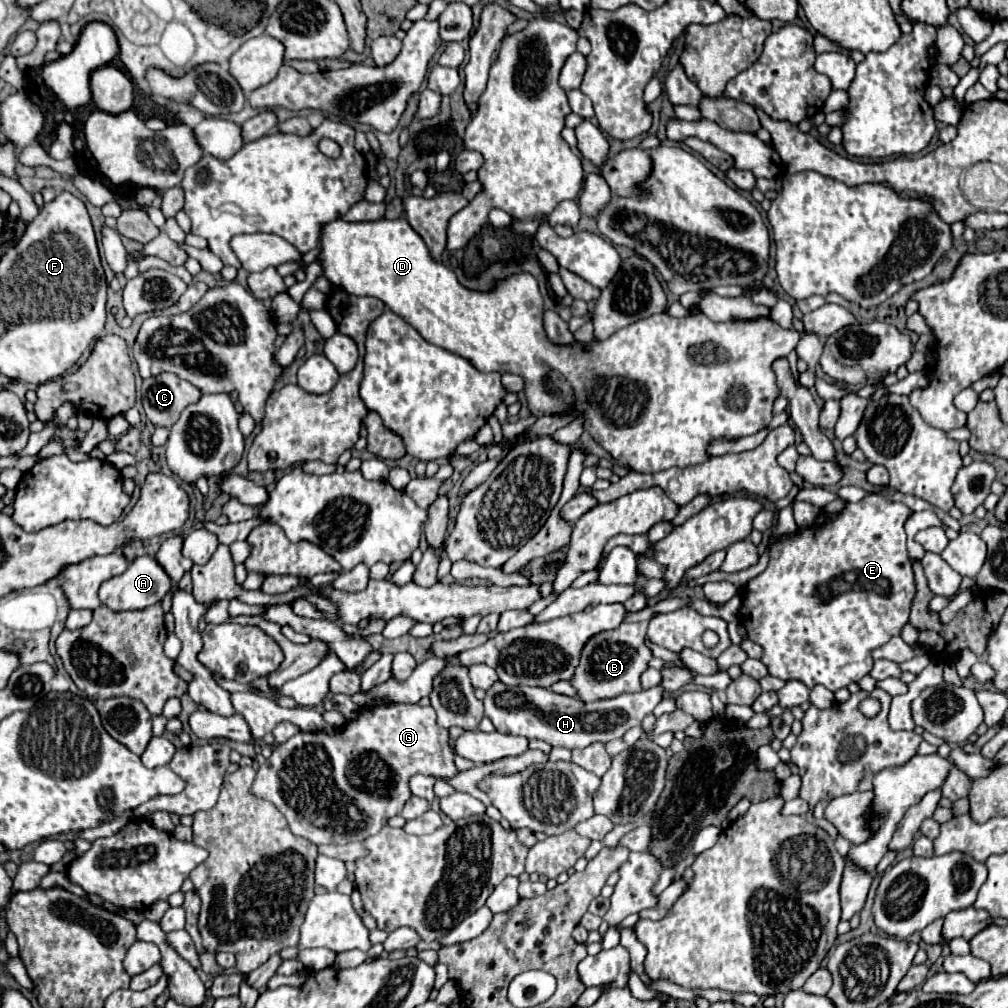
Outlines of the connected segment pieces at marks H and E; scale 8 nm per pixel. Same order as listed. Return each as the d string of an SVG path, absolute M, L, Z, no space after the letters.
M495 682L483 698L485 716L495 724L495 728L503 734L525 736L529 740L545 740L551 746L563 748L585 748L593 742L609 742L621 738L629 728L641 726L641 720L653 712L653 708L663 700L665 688L659 684L655 688L637 692L637 694L623 694L611 700L597 700L585 704L577 698L555 694L553 690L545 688L531 688L531 686L507 686L503 682Z
M867 494L863 500L847 504L835 520L799 530L799 534L771 548L769 566L747 582L741 606L741 624L747 630L747 638L763 648L759 660L771 676L785 682L799 680L807 688L823 684L837 692L871 672L871 650L901 634L909 622L917 592L903 528L911 514L913 510L903 502L891 502L881 494Z

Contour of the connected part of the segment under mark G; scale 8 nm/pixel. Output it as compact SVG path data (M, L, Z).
M377 704L363 706L357 720L349 720L345 726L333 732L299 732L287 742L279 744L273 754L259 766L257 778L251 786L251 794L265 798L277 806L287 818L295 836L303 836L313 844L347 844L365 840L377 834L389 818L397 816L405 802L411 798L409 778L413 774L425 774L433 778L453 778L459 770L453 764L453 752L447 744L447 730L439 728L435 710L417 704Z

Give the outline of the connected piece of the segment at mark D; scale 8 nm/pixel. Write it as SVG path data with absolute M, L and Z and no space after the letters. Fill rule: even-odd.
M341 218L323 224L321 226L321 252L317 256L321 268L323 268L323 276L333 284L339 286L355 296L375 296L379 300L385 302L385 306L395 312L397 316L401 316L403 320L407 320L427 342L441 346L457 356L467 358L477 370L485 370L485 372L511 372L511 374L519 374L523 378L525 384L525 398L527 398L527 408L531 410L533 416L541 418L541 416L555 416L555 414L567 414L567 412L577 412L579 416L583 416L583 428L593 436L595 442L599 442L619 464L629 466L635 472L661 472L667 470L671 466L695 466L701 464L705 460L709 460L707 448L713 440L735 440L741 436L751 436L757 434L759 430L767 428L771 418L773 418L773 400L775 396L779 396L779 388L775 388L775 374L771 372L771 364L773 360L777 360L779 356L787 356L799 342L799 332L797 330L785 330L781 328L777 322L773 320L735 320L735 322L721 322L715 324L713 320L709 320L707 316L699 314L699 316L687 316L687 318L673 318L667 314L655 314L643 320L637 320L625 328L621 328L619 332L615 332L613 336L609 336L607 340L591 340L585 348L575 348L573 344L553 344L543 328L543 296L539 292L537 280L529 274L529 272L519 272L519 274L511 274L503 280L495 282L493 290L487 292L479 292L479 290L469 290L465 288L453 270L449 270L445 264L437 264L431 256L429 250L423 242L423 238L407 224L405 218L397 218L397 220L375 220L375 222L345 222ZM585 402L585 410L579 410L579 404Z

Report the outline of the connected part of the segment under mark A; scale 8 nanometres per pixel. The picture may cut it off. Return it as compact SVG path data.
M139 556L129 564L129 568L123 574L113 576L101 584L99 600L115 612L119 612L119 610L141 610L141 608L147 608L147 606L159 602L169 590L171 590L171 578L161 568L161 564L151 556Z

